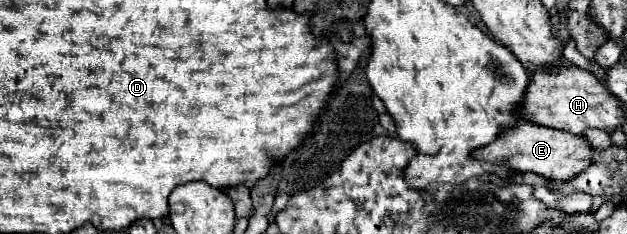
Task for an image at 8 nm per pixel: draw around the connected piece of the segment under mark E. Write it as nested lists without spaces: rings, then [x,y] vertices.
[[[524,121],[516,129],[504,131],[500,139],[496,139],[492,145],[486,145],[484,151],[480,149],[476,157],[484,157],[484,161],[494,161],[494,163],[504,159],[508,165],[512,165],[522,173],[530,171],[546,179],[568,181],[572,177],[578,177],[584,169],[588,169],[588,165],[592,165],[594,147],[584,137],[576,137],[572,133],[564,133],[564,131],[556,131],[544,125]]]

